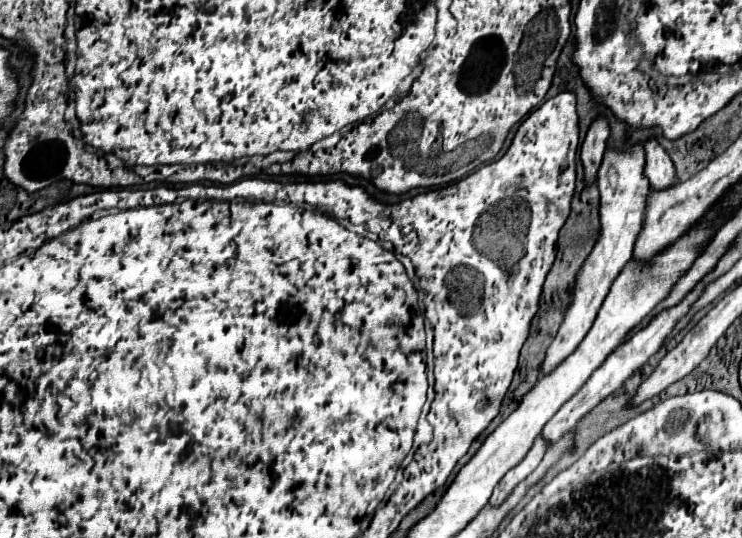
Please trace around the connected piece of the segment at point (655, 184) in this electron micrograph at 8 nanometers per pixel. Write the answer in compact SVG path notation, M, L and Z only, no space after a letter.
M656 139L646 141L646 177L650 179L652 191L668 189L678 181L674 173L674 163Z

